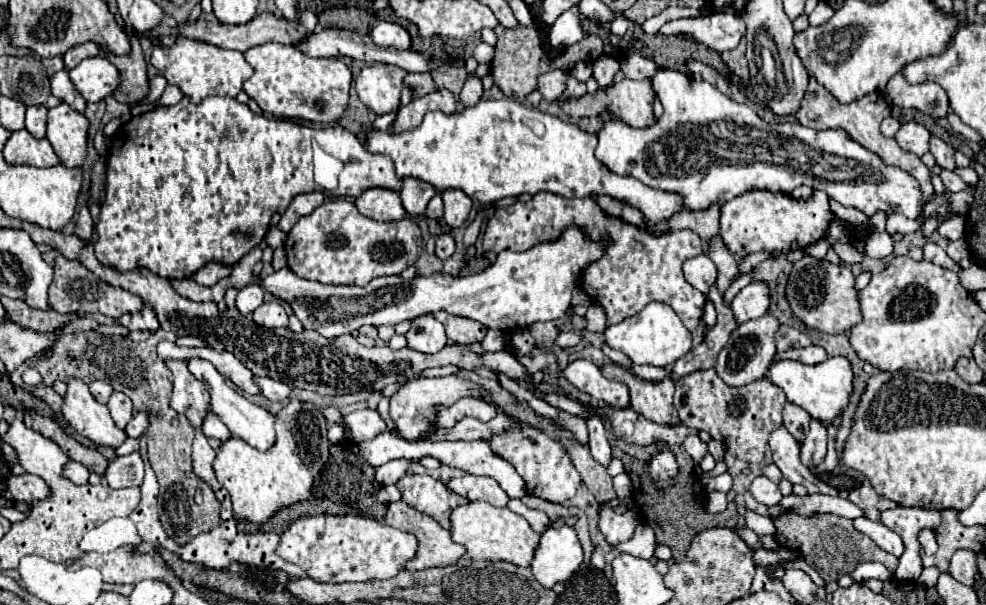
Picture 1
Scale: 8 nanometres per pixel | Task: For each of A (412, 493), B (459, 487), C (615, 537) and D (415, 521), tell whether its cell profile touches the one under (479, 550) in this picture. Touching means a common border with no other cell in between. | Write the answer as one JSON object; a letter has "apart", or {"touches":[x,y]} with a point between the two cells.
{"A":{"touches":[452,510]},"B":{"touches":[488,503]},"C":"apart","D":{"touches":[457,543]}}

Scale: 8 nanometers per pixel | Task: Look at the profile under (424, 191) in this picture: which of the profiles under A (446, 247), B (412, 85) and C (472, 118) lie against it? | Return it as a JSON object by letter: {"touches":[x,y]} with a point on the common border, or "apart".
{"A":"apart","B":"apart","C":{"touches":[422,181]}}

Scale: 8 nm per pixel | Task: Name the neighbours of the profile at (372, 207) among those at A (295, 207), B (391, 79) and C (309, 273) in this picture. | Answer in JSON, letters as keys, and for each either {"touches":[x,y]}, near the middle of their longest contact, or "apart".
{"A":"apart","B":"apart","C":{"touches":[376,219]}}

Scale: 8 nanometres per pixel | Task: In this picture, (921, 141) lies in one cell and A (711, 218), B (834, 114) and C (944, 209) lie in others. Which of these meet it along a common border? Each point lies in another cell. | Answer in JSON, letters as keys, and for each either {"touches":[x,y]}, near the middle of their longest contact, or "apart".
{"A":"apart","B":{"touches":[906,149]},"C":"apart"}

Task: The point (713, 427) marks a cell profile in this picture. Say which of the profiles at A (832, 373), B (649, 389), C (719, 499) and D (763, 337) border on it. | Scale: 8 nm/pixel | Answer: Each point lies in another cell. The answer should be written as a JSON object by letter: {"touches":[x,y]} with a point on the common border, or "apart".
{"A":{"touches":[778,387]},"B":{"touches":[674,403]},"C":"apart","D":{"touches":[730,385]}}

